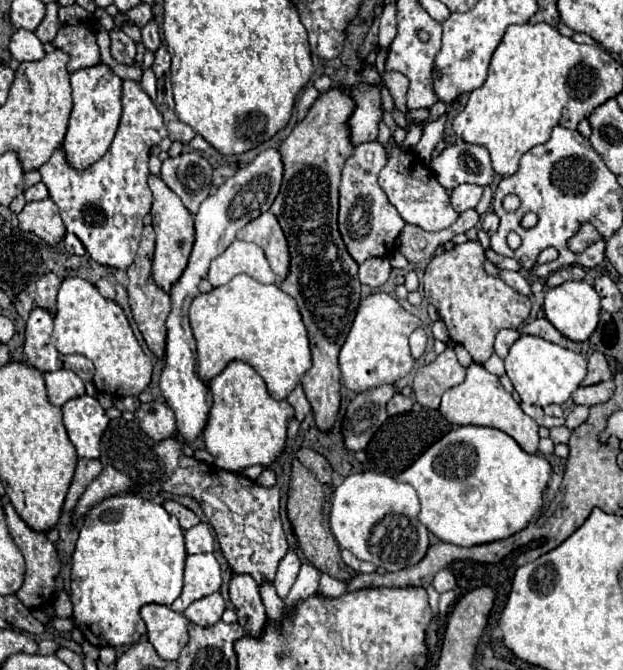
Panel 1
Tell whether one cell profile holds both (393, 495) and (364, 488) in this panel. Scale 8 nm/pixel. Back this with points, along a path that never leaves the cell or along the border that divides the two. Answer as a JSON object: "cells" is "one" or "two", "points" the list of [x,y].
{"cells":"one","points":[[378,500]]}

